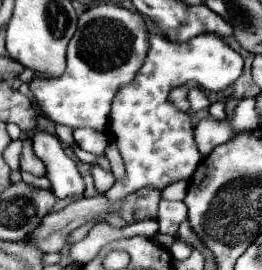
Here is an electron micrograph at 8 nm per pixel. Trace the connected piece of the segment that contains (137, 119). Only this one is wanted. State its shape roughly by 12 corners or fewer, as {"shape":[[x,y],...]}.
{"shape":[[150,34],[112,104],[126,176],[104,196],[190,178],[202,156],[168,92],[218,92],[244,58],[216,34]]}

